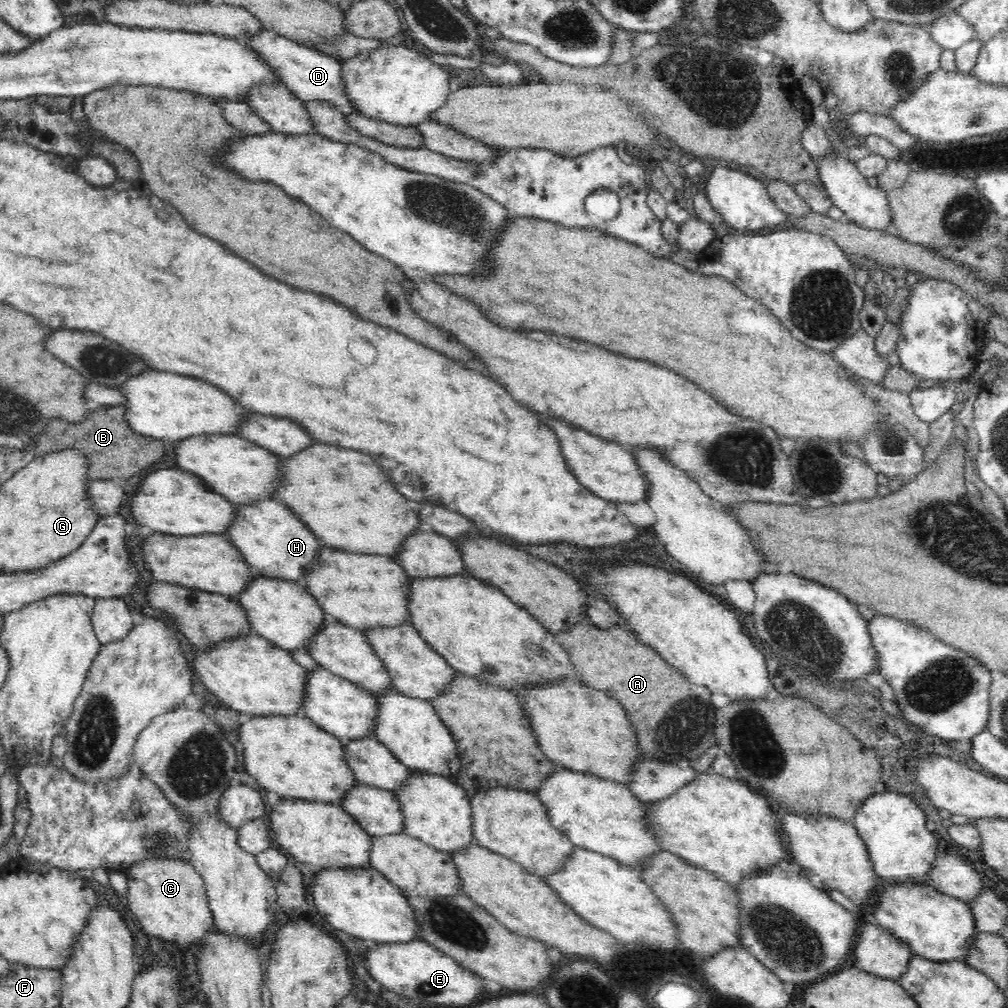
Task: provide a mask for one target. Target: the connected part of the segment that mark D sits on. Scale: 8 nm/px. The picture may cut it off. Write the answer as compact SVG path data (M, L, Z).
M269 29L260 32L254 38L240 40L252 45L254 50L258 51L276 69L285 86L300 100L320 100L329 103L336 111L346 116L361 114L361 110L357 110L357 106L354 105L354 99L350 99L350 95L348 95L346 79L344 79L344 71L342 71L342 62L338 58L292 42L287 38L278 36Z

